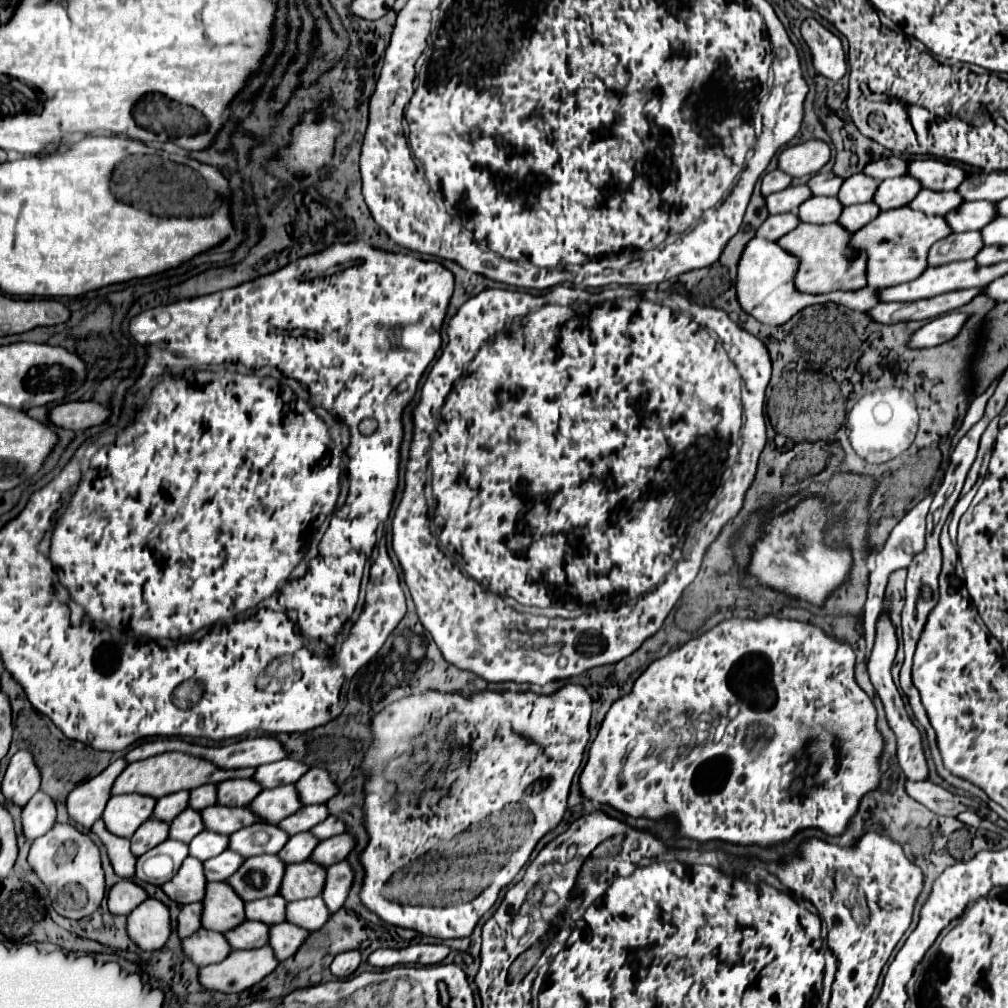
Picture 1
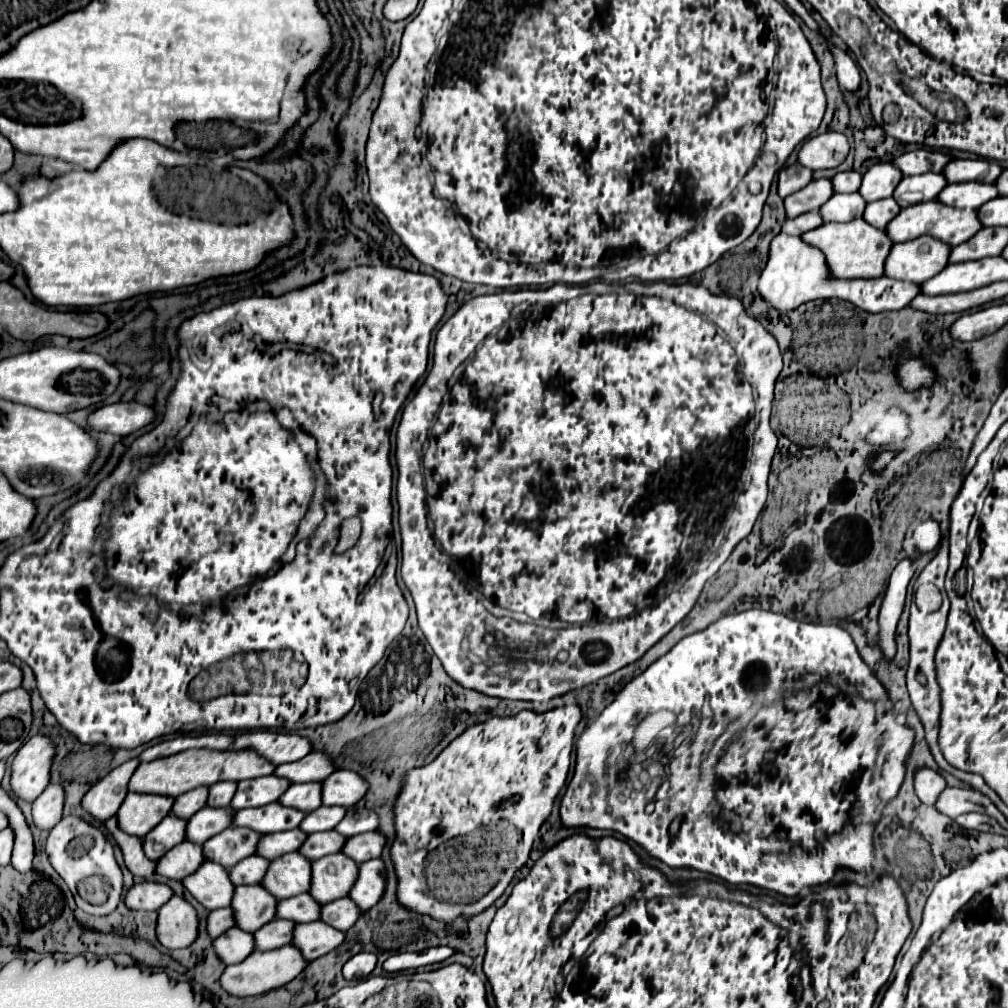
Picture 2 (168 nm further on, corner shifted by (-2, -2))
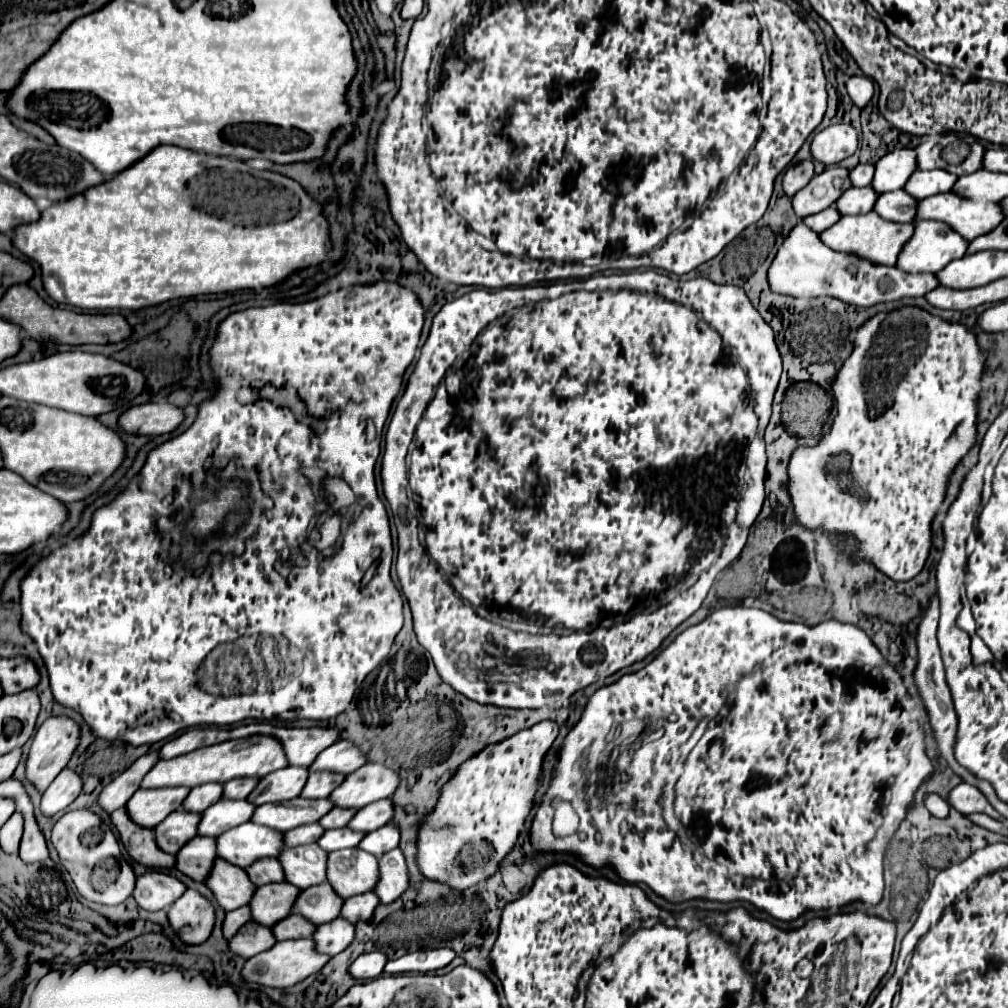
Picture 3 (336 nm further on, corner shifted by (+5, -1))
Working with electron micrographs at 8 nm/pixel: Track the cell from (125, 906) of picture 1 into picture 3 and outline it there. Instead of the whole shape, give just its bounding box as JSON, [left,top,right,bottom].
[133,869,187,911]

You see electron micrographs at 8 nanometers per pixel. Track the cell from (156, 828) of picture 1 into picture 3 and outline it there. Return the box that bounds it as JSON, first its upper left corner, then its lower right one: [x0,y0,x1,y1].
[153,811,201,853]

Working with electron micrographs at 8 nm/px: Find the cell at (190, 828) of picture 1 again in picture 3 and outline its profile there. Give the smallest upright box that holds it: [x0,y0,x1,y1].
[199,799,257,837]

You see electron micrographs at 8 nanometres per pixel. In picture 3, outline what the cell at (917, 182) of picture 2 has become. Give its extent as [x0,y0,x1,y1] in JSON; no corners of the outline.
[905,169,959,199]

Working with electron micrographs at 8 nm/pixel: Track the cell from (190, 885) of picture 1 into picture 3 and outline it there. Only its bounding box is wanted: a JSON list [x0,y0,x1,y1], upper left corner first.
[205,859,257,911]

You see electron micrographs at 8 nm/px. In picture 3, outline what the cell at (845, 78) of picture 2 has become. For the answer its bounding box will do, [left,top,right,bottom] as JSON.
[847,77,875,109]

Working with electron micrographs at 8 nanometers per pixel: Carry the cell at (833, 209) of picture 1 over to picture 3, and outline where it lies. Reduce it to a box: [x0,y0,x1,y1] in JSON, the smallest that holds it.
[835,185,879,215]

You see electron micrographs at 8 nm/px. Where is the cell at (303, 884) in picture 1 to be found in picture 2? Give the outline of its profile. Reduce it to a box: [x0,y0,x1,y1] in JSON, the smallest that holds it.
[310,854,358,904]

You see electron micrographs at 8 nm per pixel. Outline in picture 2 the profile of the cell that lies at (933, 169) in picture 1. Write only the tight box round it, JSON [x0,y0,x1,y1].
[942,160,1000,184]

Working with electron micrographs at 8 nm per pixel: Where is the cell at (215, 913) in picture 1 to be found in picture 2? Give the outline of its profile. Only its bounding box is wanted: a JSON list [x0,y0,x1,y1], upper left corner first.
[232,886,276,932]

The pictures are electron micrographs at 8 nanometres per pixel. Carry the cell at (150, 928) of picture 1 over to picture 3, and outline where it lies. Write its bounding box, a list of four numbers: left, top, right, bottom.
[169,889,215,943]

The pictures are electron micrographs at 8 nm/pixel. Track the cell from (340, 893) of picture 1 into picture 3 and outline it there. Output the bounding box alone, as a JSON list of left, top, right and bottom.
[375,849,409,903]

